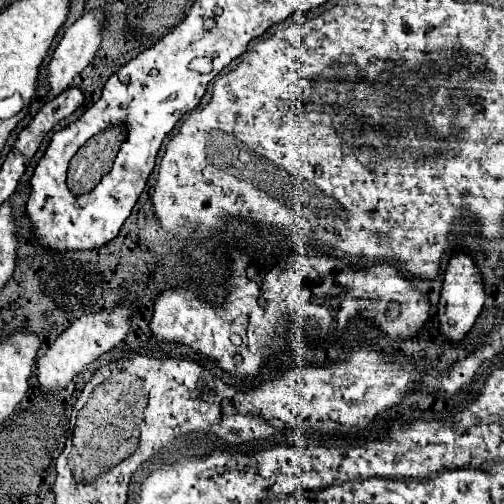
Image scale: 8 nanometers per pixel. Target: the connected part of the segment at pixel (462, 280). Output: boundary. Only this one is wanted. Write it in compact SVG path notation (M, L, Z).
M456 252L450 258L450 264L446 268L444 276L444 286L438 302L438 320L440 320L440 332L450 340L450 342L460 342L466 332L472 328L474 320L478 318L482 306L484 306L484 284L482 284L482 274L476 268L472 256L468 252Z

